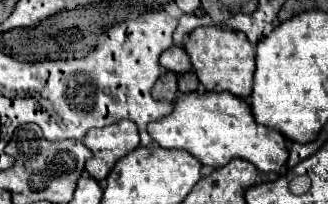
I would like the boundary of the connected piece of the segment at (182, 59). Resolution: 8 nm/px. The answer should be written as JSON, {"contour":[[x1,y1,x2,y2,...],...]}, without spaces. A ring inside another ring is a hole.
{"contour":[[169,48,161,54,159,58,159,64,167,70,167,72,173,72,173,74,183,74,183,72,189,72,191,70,191,60,189,56,185,54,183,48]]}

